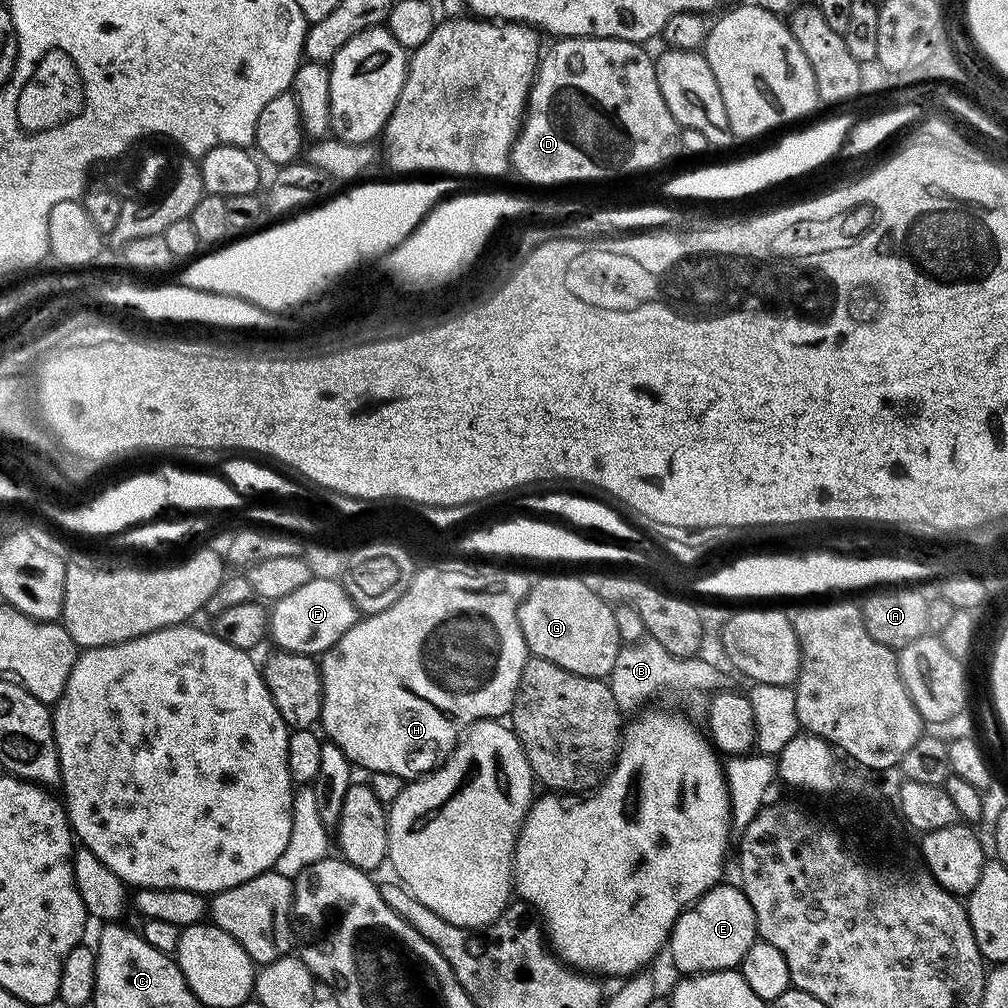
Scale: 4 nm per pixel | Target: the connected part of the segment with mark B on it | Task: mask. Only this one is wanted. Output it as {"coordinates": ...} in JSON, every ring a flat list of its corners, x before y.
{"coordinates":[[649,636,620,648,608,681,611,694,622,712,637,711,644,706,642,704,660,694,682,694,700,688,744,692,750,684,748,677,741,675,739,678,730,678,697,656,674,656,657,639]]}

